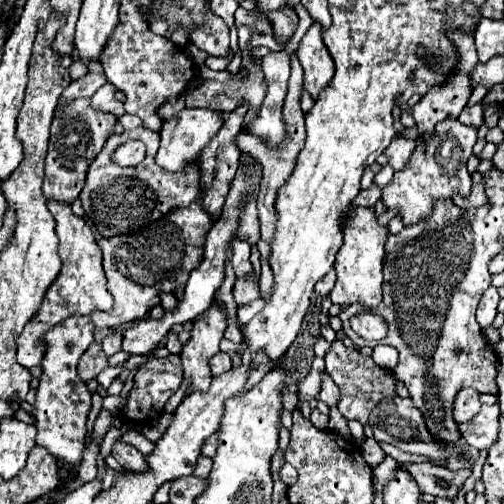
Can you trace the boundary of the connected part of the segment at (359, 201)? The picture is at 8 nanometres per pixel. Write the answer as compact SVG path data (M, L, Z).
M372 183L370 189L362 189L362 191L358 193L358 197L352 201L352 205L354 205L354 207L374 207L380 197L382 197L380 187Z

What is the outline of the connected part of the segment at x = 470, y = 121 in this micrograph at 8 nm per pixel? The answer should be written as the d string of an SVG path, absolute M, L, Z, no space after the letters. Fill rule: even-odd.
M480 103L468 107L466 111L462 111L462 115L458 117L458 121L460 121L460 123L466 123L466 125L480 127L480 125L484 123L484 115L482 115L482 107L480 107Z

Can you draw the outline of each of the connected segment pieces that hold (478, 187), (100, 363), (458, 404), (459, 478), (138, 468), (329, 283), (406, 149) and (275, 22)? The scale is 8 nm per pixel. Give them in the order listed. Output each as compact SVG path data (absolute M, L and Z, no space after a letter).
M474 171L472 173L472 195L468 198L454 195L452 201L460 208L472 209L472 207L484 207L486 205L486 193L484 193L484 175Z
M92 343L88 347L88 351L82 355L80 363L78 363L78 375L84 383L88 383L90 379L96 379L98 373L108 365L108 357L102 351L100 343Z
M460 389L460 393L454 399L454 421L456 423L466 423L478 409L482 407L480 403L480 393L476 389Z
M402 463L400 467L410 471L422 493L430 493L446 499L456 499L458 491L464 487L464 481L472 475L468 471L450 471L434 463L420 463L420 465Z
M116 441L114 449L112 449L112 455L130 473L142 473L142 469L146 469L146 457L132 445Z
M332 269L330 273L326 273L326 275L316 283L316 295L326 297L328 291L334 287L334 281L336 281L336 273L334 273L334 269Z
M394 137L392 143L386 147L384 155L390 159L388 163L390 163L392 169L396 171L396 169L406 167L406 161L412 157L414 149L416 149L416 141L408 141L408 139L404 139L404 137Z
M286 5L284 9L270 13L270 23L274 27L274 39L282 47L288 47L294 31L296 31L296 25L298 25L298 15Z

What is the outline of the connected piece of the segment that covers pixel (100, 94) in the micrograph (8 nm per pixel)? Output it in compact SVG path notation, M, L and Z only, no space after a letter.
M106 83L96 92L96 95L90 99L90 107L100 109L104 113L113 113L116 116L125 114L123 104L114 97L114 85Z

